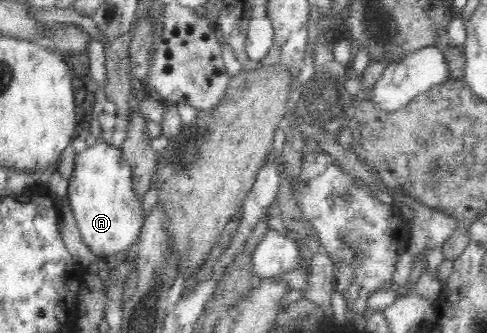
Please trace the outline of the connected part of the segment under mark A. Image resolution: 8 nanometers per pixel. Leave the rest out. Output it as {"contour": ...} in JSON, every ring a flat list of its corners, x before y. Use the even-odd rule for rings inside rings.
{"contour":[[105,139,83,148,76,154,75,166,68,181,66,197,83,243,102,258,129,250,137,242,145,218,142,215,142,200,138,200,132,191,131,167,123,160,121,149]]}

